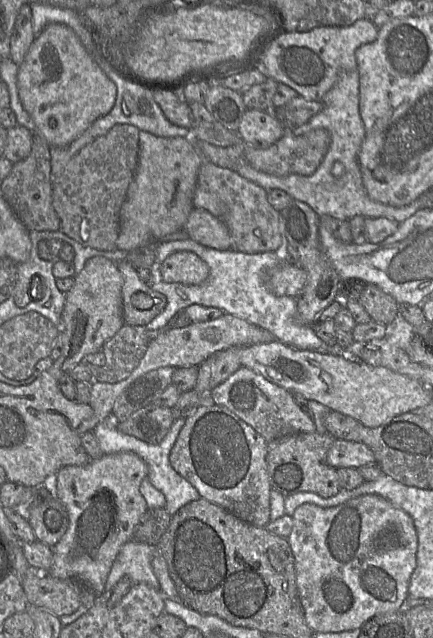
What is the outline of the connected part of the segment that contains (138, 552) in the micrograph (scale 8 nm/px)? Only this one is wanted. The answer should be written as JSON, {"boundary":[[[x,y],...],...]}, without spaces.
{"boundary":[[[128,540],[113,561],[104,590],[110,590],[123,577],[128,577],[132,584],[145,583],[159,589],[159,582],[152,568],[152,559],[157,550],[157,545]]]}

